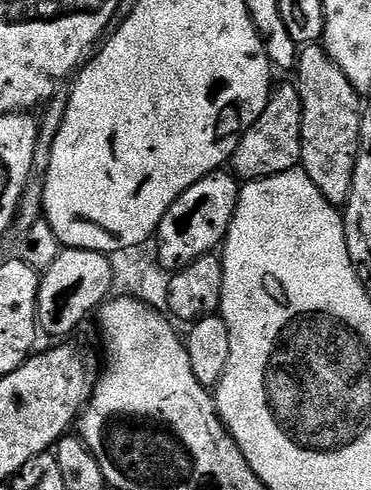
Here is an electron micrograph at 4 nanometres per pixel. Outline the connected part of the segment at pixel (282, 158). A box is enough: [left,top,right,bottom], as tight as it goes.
[232,85,304,182]

